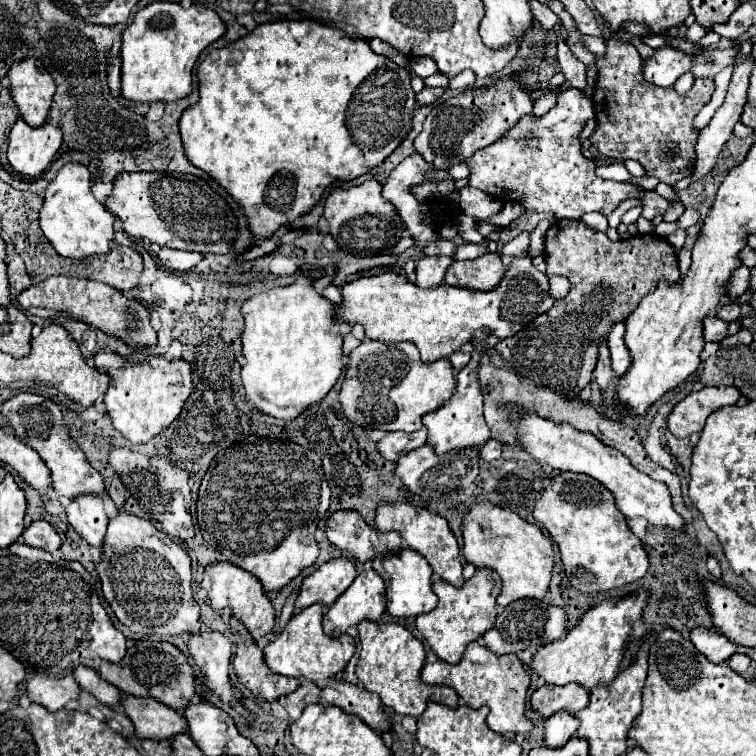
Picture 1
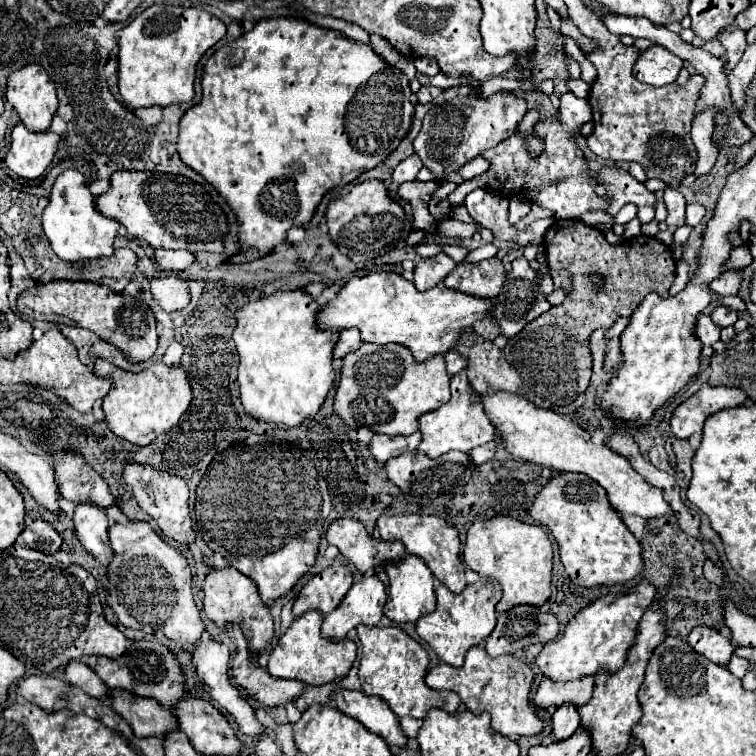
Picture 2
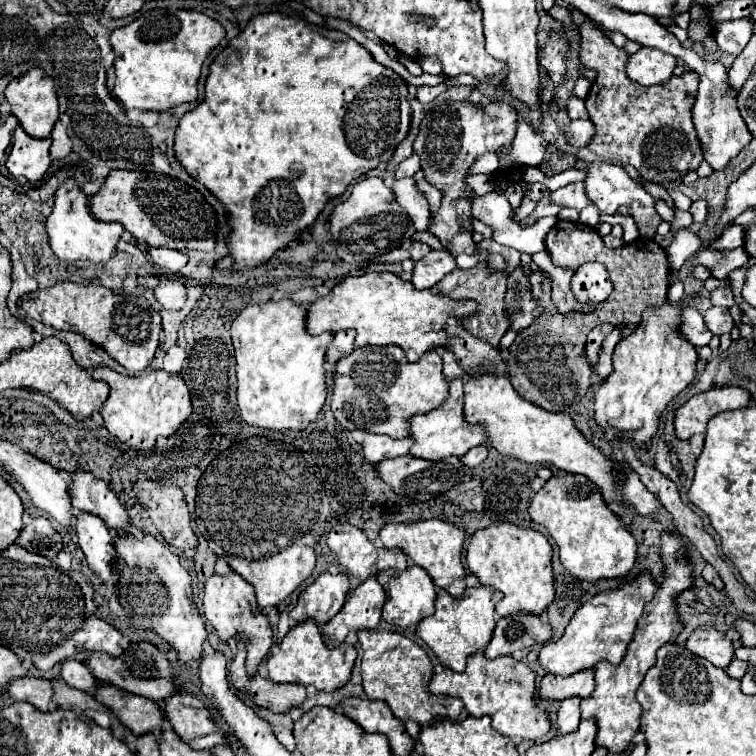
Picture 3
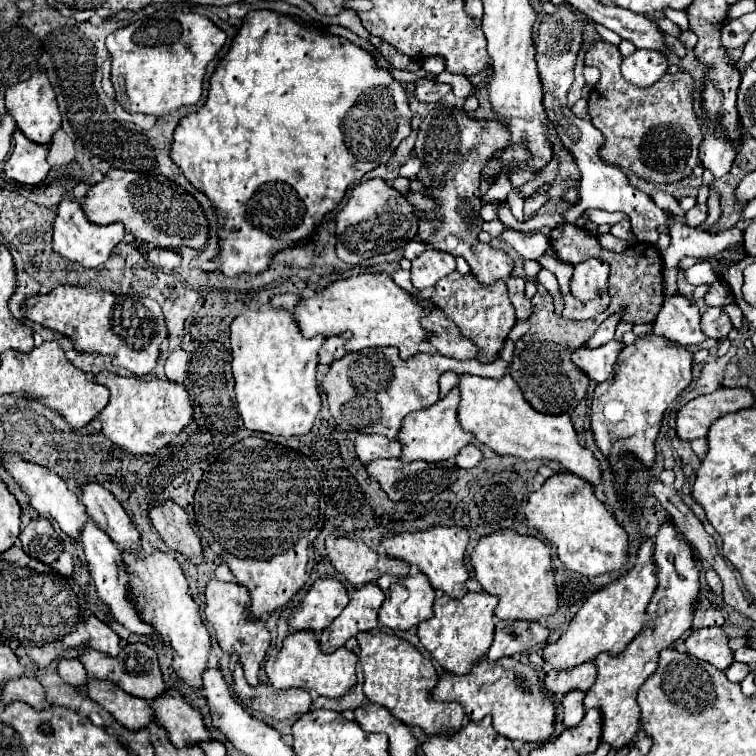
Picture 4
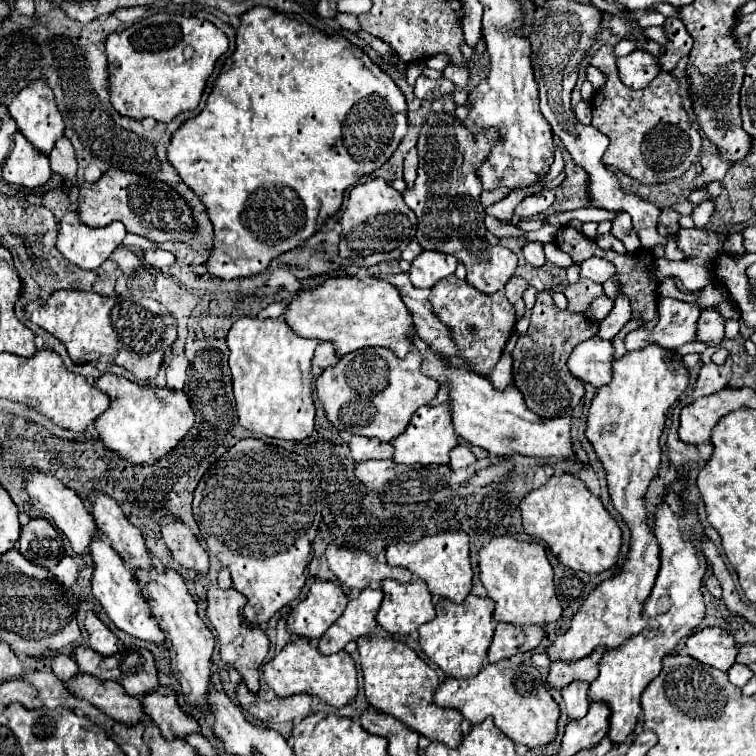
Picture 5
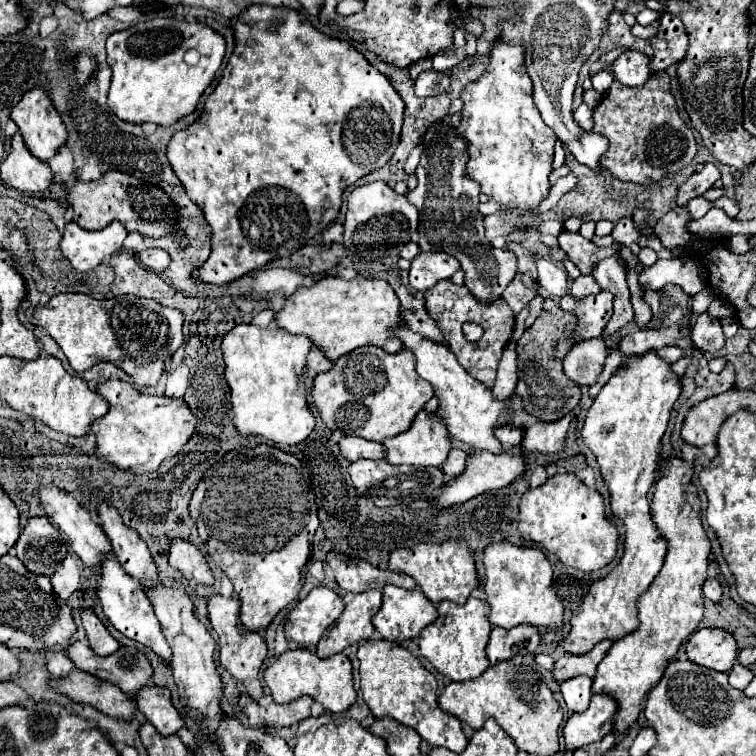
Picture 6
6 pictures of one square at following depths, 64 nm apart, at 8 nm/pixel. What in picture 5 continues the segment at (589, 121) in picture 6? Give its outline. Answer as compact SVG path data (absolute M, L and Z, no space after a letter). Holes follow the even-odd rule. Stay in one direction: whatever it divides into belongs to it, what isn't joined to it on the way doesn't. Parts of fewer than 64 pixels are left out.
M580 102L576 108L574 108L575 116L578 116L582 120L583 124L591 124L592 110L589 102Z

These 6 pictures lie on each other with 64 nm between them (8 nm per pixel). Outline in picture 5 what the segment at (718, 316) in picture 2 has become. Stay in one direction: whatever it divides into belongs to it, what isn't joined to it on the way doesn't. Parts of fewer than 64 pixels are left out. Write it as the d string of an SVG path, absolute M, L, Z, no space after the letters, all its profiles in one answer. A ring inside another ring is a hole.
M704 308L698 320L698 340L708 346L718 346L724 340L724 324L726 318L722 318L716 308Z

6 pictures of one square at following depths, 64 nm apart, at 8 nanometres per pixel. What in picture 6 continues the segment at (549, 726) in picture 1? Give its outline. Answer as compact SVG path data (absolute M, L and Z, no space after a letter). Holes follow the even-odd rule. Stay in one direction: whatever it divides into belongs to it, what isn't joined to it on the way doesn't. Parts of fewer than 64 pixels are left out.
M580 676L580 678L572 678L568 680L566 684L560 684L560 690L562 690L562 696L568 704L568 710L572 714L578 714L578 712L584 712L590 704L590 686L592 686L592 678L588 676Z

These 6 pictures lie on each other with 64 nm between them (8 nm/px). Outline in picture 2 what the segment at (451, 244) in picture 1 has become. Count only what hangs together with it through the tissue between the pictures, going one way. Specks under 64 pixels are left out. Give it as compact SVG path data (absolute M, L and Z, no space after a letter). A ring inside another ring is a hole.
M422 242L422 244L416 248L416 252L418 252L422 258L432 258L432 256L436 256L436 254L442 252L442 246L440 246L440 244L432 244L432 242Z

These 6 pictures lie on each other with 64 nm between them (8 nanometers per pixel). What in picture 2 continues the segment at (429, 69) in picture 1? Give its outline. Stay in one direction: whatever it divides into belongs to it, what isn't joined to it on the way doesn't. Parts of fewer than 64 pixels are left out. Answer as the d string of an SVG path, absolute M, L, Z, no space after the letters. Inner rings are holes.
M418 58L418 60L414 60L414 66L424 76L432 76L432 74L438 74L440 72L436 60L432 60L432 58Z

